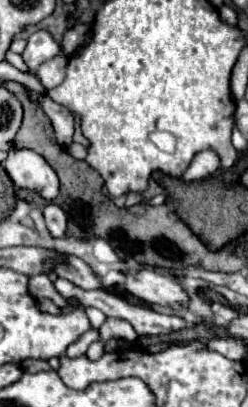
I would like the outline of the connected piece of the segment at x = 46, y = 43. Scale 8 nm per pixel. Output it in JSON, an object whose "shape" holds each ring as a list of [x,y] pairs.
{"shape":[[[40,29],[40,31],[36,31],[36,34],[29,39],[26,51],[24,51],[24,59],[30,63],[28,55],[32,55],[32,71],[34,71],[36,61],[42,63],[44,57],[46,57],[46,53],[48,53],[48,59],[52,59],[52,57],[56,57],[56,55],[62,53],[62,47],[54,41],[54,37],[52,37],[50,31]]]}

